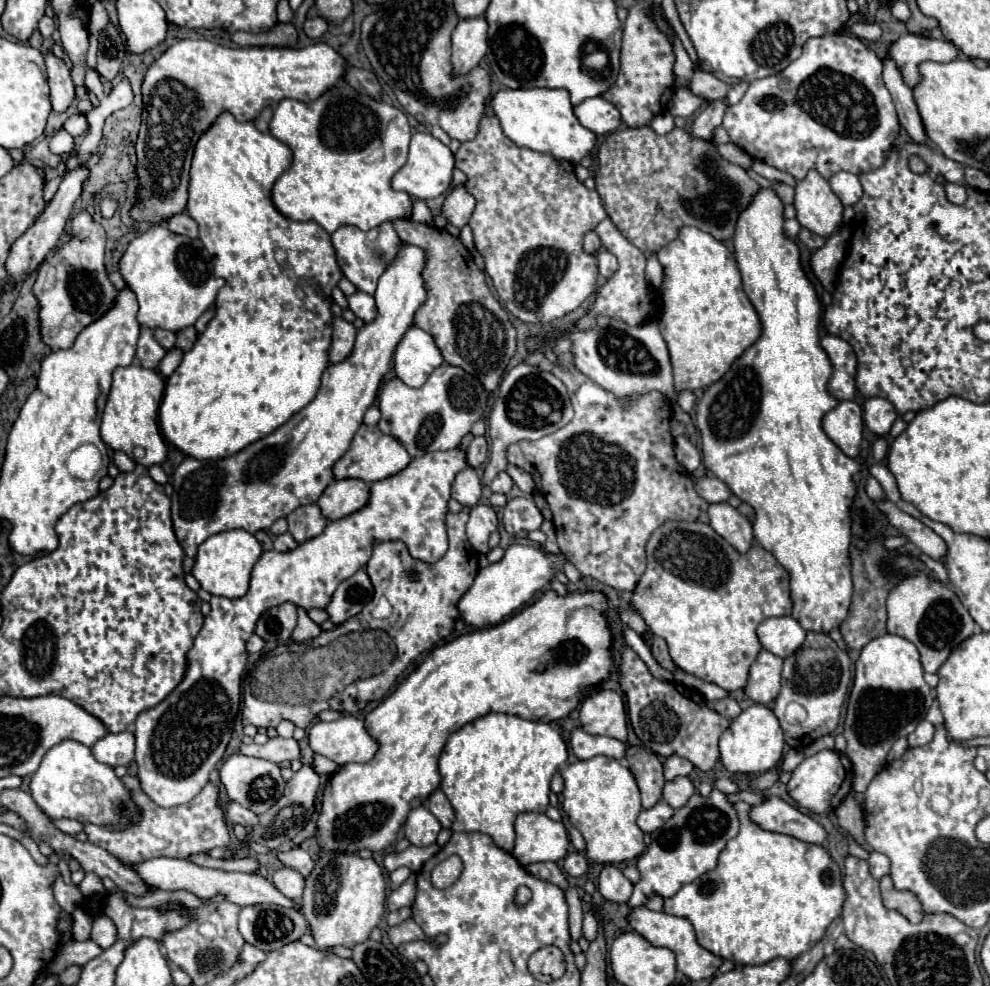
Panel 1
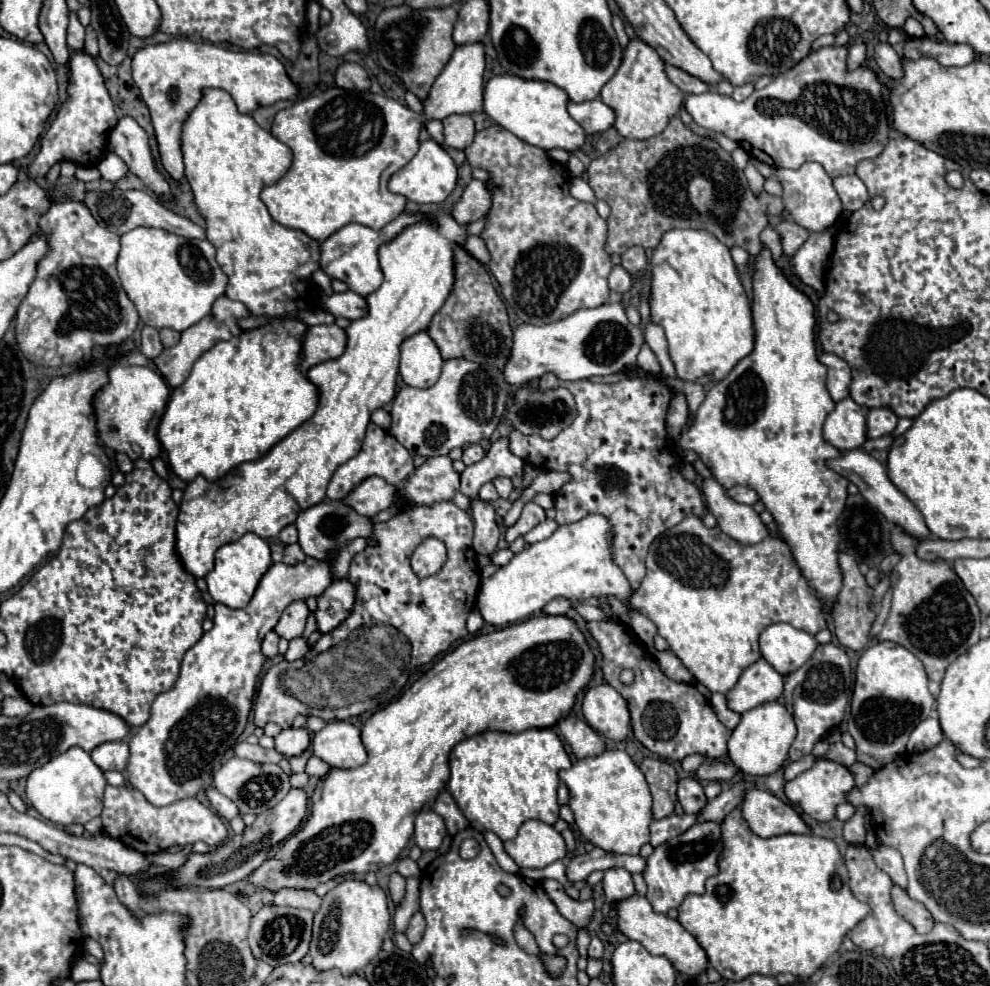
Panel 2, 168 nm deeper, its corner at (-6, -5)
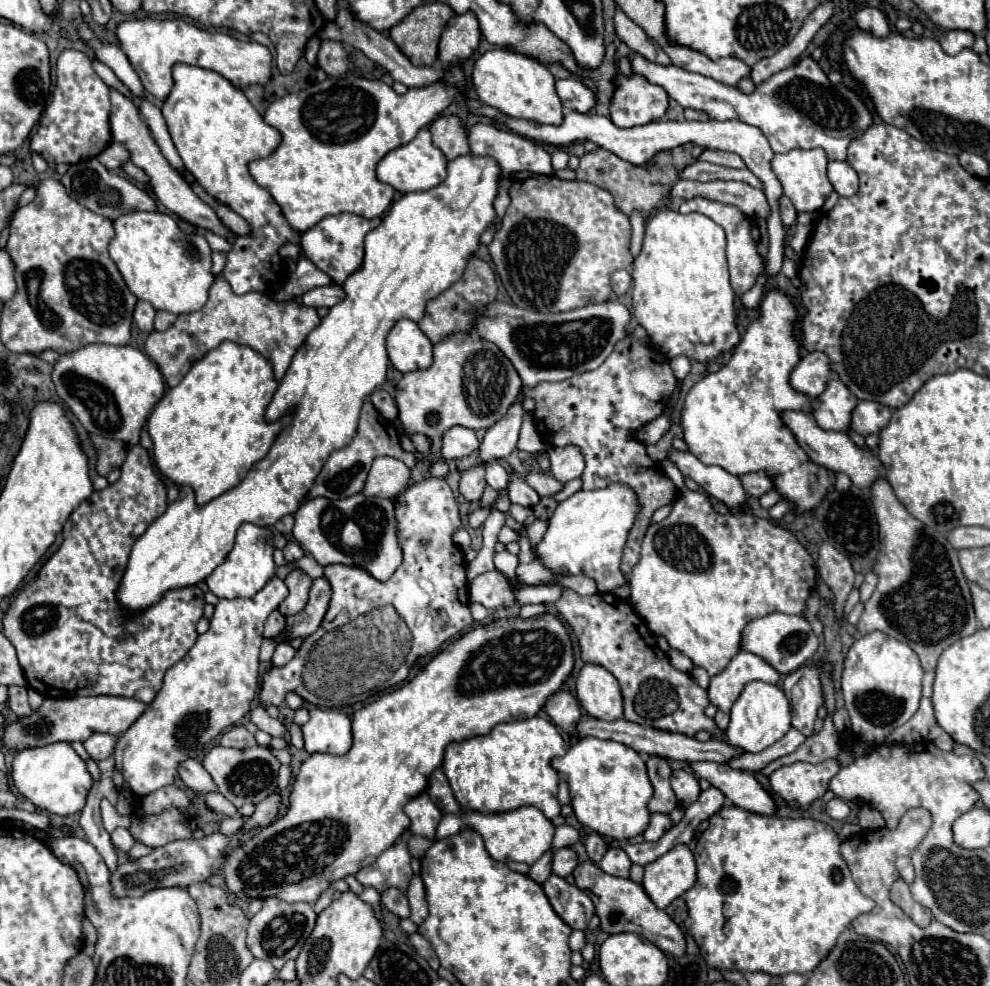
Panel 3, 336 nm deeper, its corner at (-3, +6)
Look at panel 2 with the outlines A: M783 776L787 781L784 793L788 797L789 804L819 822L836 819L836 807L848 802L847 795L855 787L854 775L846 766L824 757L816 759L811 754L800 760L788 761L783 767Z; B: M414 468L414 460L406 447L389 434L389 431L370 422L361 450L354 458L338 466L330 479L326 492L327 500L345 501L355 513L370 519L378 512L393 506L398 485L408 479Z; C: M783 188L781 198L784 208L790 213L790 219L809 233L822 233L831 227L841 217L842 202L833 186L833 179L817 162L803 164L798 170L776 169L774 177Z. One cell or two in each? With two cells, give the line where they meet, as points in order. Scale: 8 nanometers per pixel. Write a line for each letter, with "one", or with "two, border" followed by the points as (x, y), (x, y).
A: two, border (816, 759), (807, 769), (787, 781)
B: two, border (396, 487), (377, 475), (370, 475), (360, 481), (346, 495), (345, 500)
C: one

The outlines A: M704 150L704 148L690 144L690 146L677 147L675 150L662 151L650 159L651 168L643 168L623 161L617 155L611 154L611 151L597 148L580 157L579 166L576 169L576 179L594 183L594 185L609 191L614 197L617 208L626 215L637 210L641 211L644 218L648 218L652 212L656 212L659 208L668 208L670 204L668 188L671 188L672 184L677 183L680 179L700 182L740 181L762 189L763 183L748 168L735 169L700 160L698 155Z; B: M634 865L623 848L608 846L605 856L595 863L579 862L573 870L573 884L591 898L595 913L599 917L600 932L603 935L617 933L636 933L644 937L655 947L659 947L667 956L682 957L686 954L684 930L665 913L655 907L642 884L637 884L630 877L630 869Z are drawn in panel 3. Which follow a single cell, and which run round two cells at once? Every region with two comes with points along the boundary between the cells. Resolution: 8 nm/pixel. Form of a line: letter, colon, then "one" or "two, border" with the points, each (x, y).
A: two, border (698, 159), (688, 162), (677, 173), (681, 178)
B: two, border (598, 863), (598, 866), (609, 874), (628, 878)

